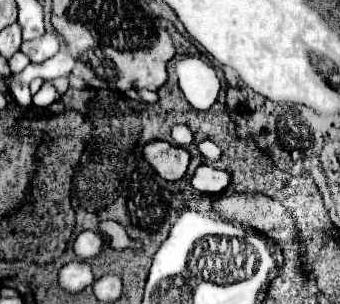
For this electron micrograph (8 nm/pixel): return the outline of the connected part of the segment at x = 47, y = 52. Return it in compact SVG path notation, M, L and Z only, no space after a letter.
M47 30L45 36L39 40L23 42L21 52L25 56L29 56L31 62L45 62L47 58L51 58L59 52L59 36L55 34L55 30Z

